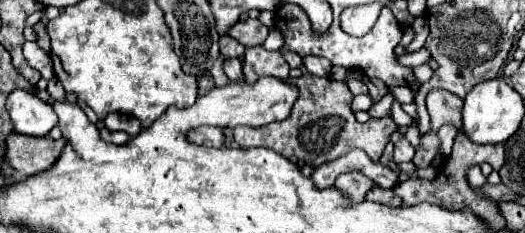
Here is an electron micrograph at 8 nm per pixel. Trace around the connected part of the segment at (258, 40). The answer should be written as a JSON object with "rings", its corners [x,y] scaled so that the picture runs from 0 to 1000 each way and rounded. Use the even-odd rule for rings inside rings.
{"rings":[[[467,86],[467,94],[451,94],[440,129],[436,155],[455,172],[463,197],[486,197],[486,189],[501,189],[505,163],[512,146],[512,120],[501,112],[493,86]]]}

